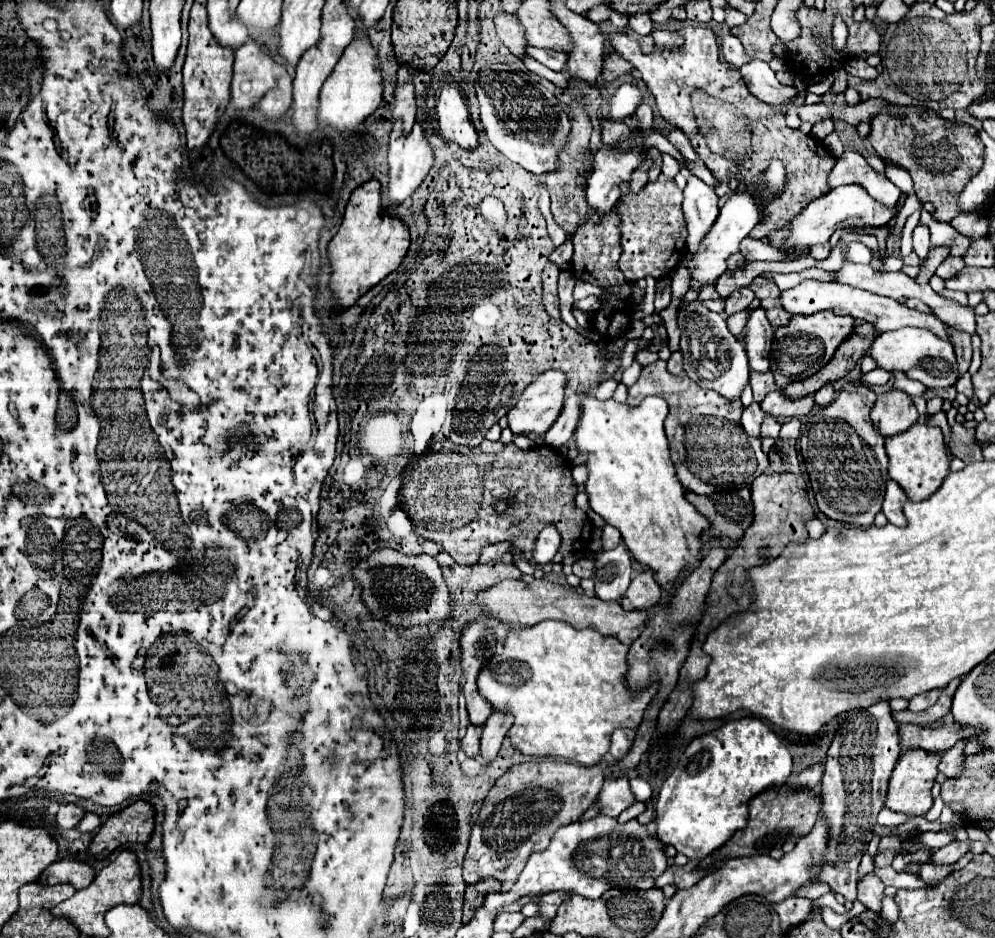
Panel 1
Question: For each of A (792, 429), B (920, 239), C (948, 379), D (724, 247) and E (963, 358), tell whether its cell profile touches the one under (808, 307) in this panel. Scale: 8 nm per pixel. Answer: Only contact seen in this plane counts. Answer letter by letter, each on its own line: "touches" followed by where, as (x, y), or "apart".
A: apart
B: apart
C: touches (918, 326)
D: apart
E: touches (947, 333)

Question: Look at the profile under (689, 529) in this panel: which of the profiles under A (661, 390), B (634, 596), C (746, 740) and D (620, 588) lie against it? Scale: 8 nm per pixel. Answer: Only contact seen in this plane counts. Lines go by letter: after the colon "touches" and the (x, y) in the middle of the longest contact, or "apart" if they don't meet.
A: touches (665, 434)
B: touches (654, 577)
C: apart
D: touches (629, 552)

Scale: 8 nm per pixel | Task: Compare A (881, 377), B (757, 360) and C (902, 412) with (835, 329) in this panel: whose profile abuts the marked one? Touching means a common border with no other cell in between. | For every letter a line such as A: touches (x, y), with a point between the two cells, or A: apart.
A: apart
B: touches (770, 350)
C: apart

